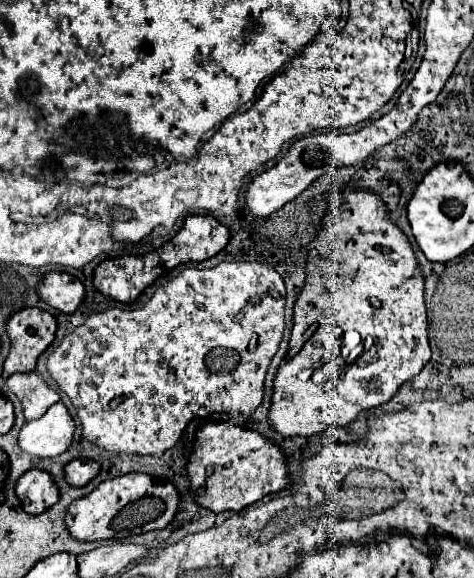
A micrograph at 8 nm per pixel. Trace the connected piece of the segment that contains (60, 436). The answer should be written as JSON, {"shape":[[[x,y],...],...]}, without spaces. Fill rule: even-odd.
{"shape":[[[59,401],[47,409],[41,419],[27,421],[19,435],[19,447],[35,457],[57,457],[65,453],[73,441],[75,423],[67,413],[67,407]]]}

